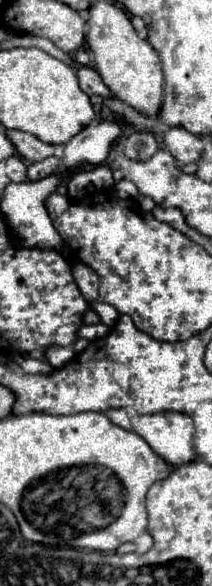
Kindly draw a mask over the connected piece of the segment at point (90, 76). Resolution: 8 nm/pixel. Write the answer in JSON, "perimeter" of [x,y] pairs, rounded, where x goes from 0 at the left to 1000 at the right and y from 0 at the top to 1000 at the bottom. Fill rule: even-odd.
{"perimeter":[[[387,111],[387,114],[368,114],[358,128],[368,128],[368,142],[377,142],[377,148],[387,148],[396,159],[415,159],[415,162],[462,159],[481,166],[509,166],[519,162],[519,152],[481,142],[481,131],[434,114]]]}

